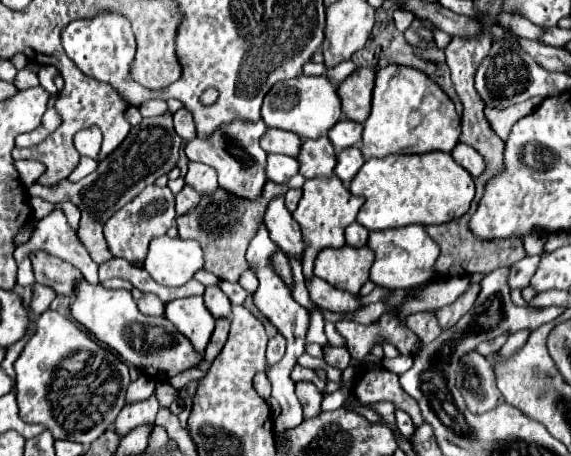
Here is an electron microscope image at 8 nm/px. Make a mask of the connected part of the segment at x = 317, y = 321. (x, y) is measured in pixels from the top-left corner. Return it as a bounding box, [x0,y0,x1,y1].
[306,310,327,346]

